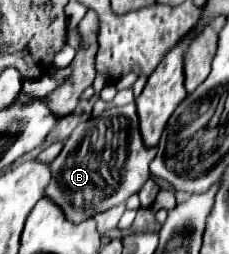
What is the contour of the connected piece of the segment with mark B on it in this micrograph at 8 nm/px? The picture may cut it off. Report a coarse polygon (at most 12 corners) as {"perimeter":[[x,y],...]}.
{"perimeter":[[135,104],[75,126],[45,198],[75,224],[149,180]]}

